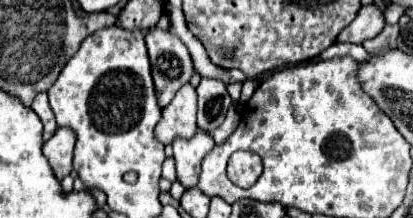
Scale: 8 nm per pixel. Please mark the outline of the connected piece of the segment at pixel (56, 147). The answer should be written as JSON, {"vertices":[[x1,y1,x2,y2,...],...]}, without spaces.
{"vertices":[[58,128,56,134,42,146,42,152,48,158,56,180,62,180,72,172,74,142,76,142,76,136,72,136,72,130]]}

